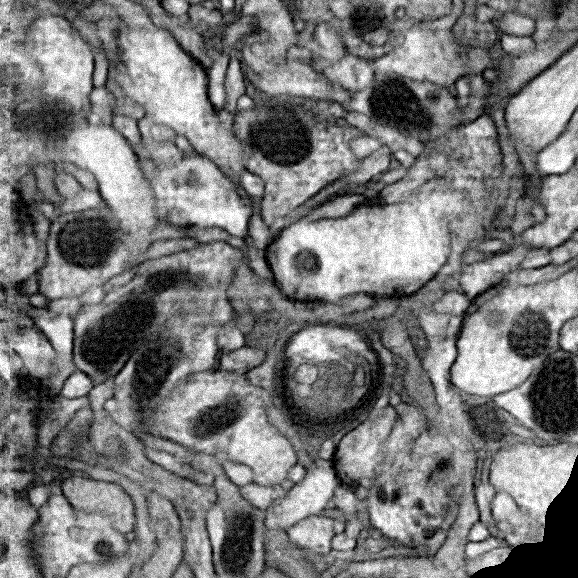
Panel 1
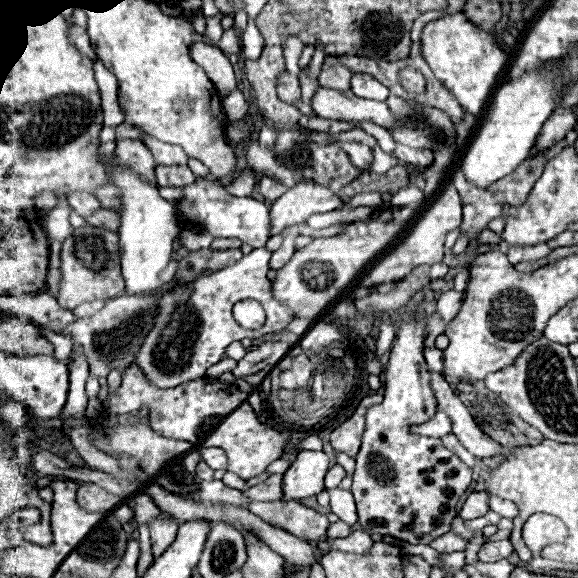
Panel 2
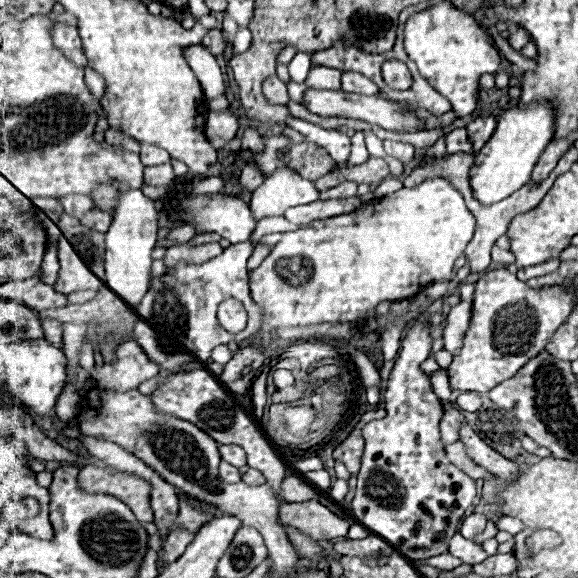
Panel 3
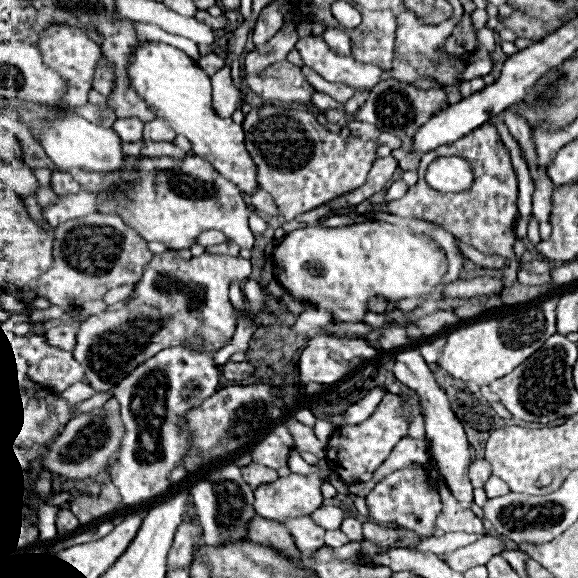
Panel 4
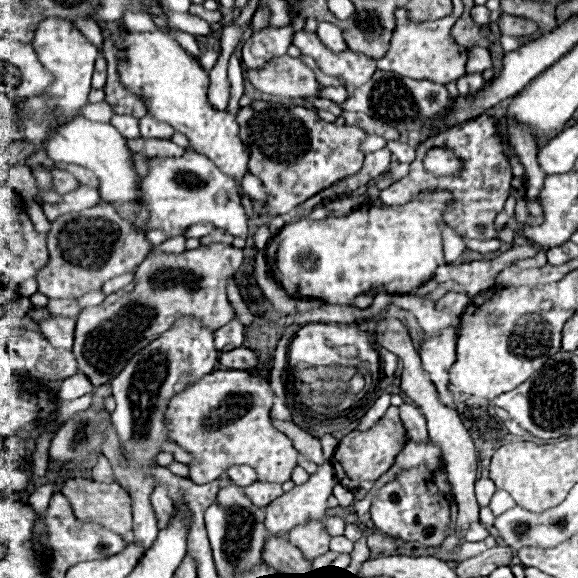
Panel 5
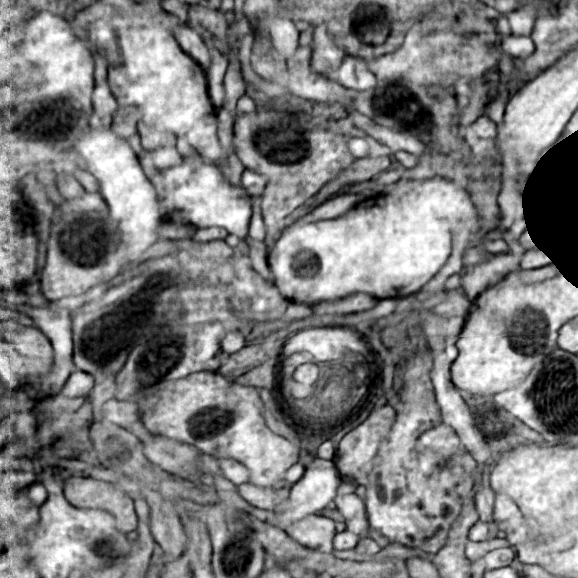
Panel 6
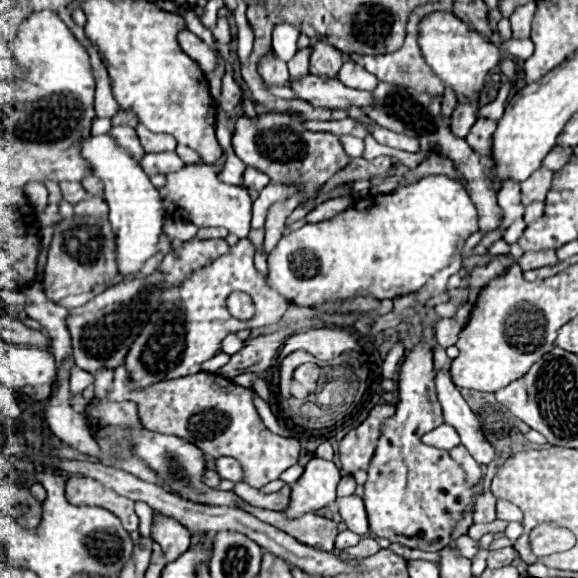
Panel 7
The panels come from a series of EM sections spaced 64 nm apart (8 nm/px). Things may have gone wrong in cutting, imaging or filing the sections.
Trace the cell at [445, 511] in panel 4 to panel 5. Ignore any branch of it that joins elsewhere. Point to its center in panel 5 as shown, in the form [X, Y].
[477, 532]

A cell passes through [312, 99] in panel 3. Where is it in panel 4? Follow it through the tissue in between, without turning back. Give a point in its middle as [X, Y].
[276, 85]

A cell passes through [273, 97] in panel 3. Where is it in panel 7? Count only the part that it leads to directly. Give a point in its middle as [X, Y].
[273, 71]

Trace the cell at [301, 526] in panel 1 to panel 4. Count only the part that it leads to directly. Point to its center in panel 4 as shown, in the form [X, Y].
[308, 536]

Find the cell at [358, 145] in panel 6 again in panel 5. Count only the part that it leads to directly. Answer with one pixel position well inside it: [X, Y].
[371, 145]

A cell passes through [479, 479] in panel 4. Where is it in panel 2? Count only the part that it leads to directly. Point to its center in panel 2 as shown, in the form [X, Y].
[477, 505]

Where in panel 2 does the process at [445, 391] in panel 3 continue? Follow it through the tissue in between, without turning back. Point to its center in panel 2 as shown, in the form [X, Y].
[434, 358]

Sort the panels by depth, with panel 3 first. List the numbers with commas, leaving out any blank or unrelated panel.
3, 2, 7, 6, 1, 5, 4

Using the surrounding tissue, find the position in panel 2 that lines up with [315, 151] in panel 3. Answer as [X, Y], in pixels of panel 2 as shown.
[332, 157]

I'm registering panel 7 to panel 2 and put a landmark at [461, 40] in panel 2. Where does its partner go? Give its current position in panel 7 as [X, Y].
[449, 30]

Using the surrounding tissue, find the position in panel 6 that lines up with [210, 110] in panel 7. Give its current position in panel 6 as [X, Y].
[210, 110]

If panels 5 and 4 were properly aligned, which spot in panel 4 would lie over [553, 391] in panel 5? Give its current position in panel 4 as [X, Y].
[547, 377]

